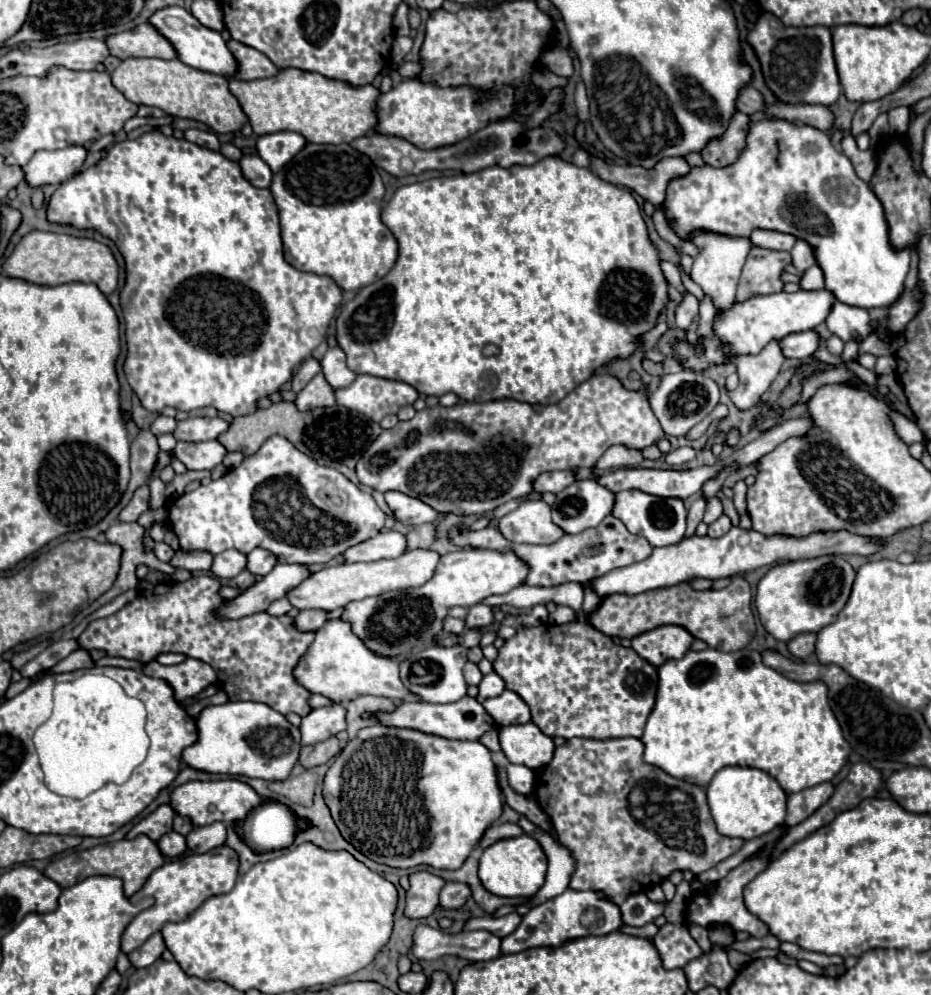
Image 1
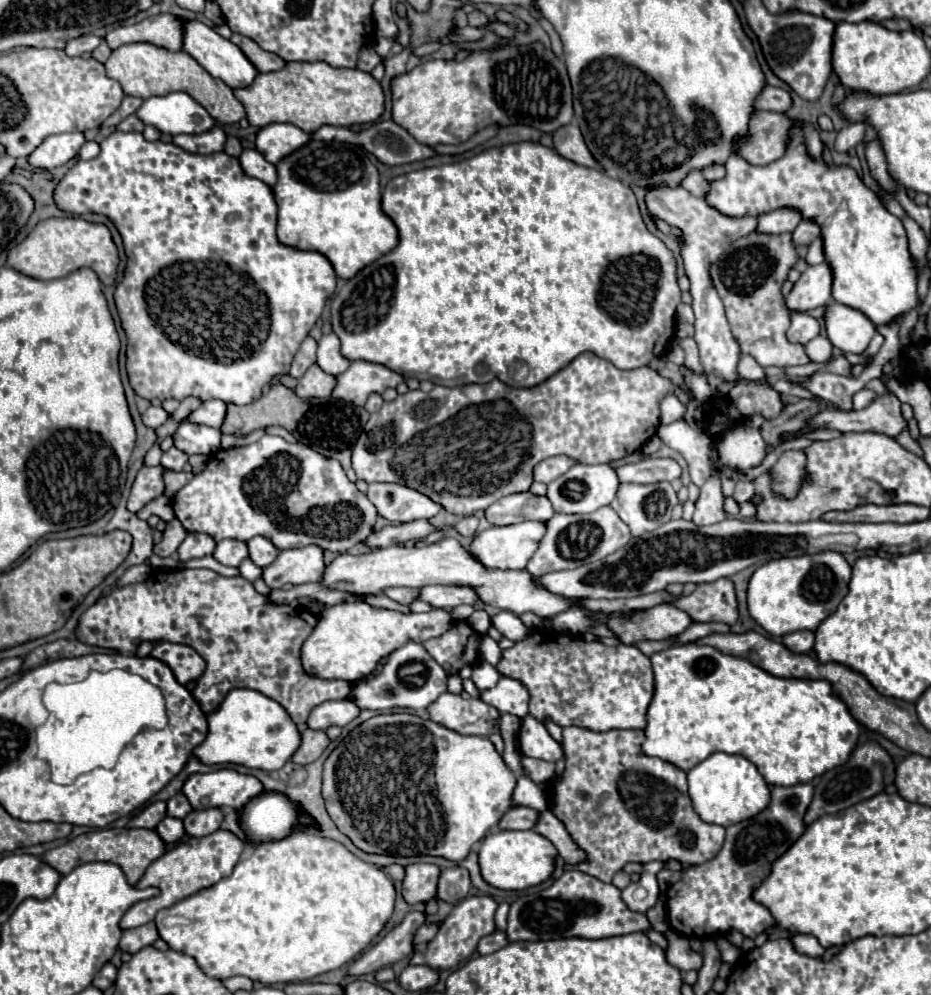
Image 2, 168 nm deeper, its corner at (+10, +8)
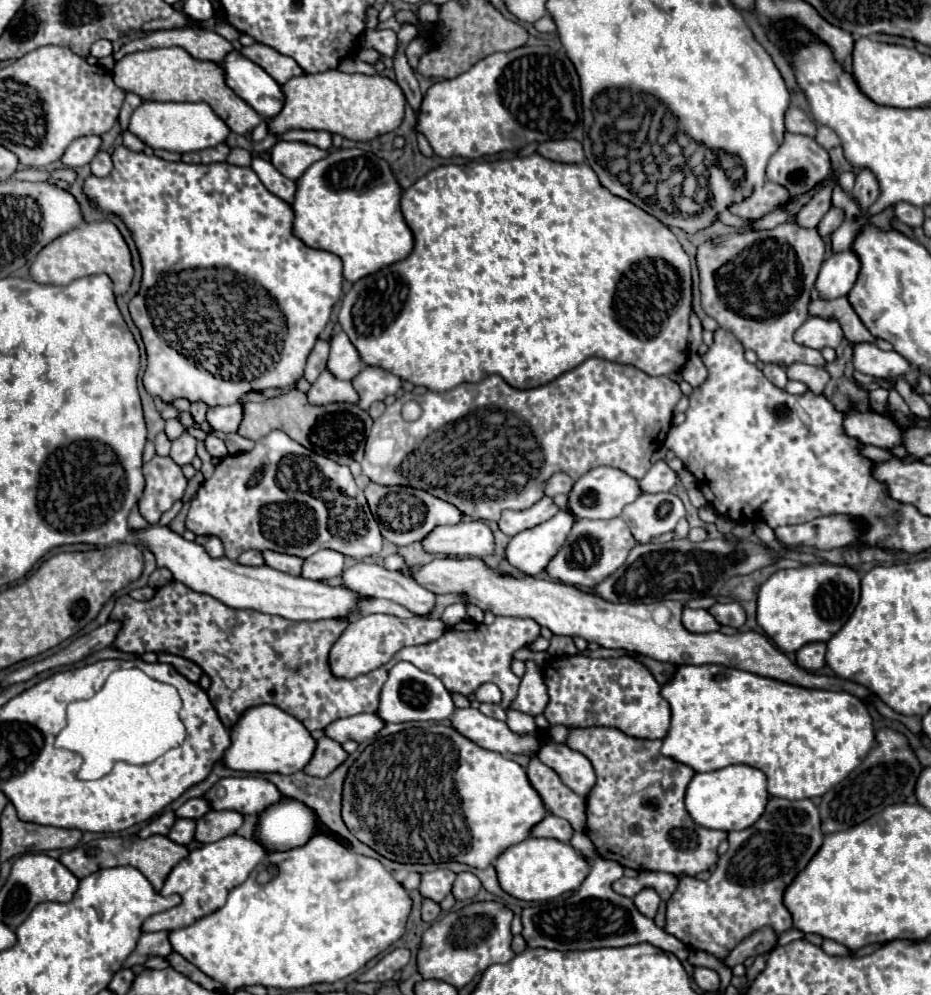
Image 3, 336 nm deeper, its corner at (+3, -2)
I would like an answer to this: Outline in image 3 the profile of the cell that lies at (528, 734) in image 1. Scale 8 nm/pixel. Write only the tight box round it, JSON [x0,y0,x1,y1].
[537,743,597,799]

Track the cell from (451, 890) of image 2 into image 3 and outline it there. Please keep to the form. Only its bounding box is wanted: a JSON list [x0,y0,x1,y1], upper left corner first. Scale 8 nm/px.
[453,871,481,901]

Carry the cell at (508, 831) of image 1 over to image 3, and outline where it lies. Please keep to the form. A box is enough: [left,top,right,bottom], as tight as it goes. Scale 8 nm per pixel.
[533,815,573,843]

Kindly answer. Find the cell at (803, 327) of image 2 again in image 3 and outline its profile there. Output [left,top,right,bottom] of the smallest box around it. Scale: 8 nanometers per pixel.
[795,317,845,349]

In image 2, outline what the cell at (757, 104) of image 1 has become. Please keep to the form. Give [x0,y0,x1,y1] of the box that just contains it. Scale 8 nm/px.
[754,85,792,113]

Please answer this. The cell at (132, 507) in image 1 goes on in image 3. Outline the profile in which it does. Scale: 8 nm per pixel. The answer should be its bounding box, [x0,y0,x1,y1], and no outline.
[139,455,187,525]

